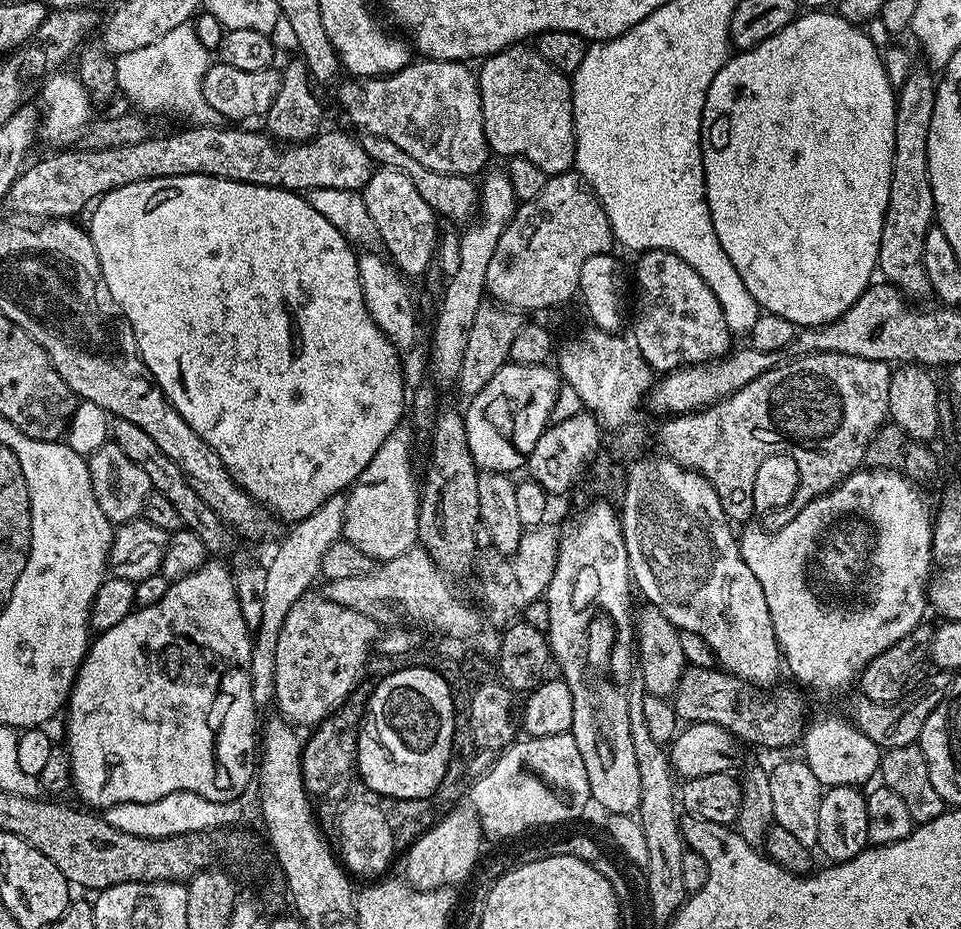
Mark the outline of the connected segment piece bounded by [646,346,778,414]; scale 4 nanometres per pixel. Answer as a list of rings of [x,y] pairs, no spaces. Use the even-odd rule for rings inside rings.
[[[751,346],[743,347],[737,347],[729,351],[728,355],[720,357],[719,360],[712,360],[709,364],[690,364],[686,368],[677,368],[675,372],[661,375],[653,383],[646,398],[647,407],[652,407],[656,412],[668,412],[664,414],[699,412],[700,409],[709,408],[730,394],[742,390],[742,386],[754,382],[754,378],[776,367],[777,353],[754,350]]]

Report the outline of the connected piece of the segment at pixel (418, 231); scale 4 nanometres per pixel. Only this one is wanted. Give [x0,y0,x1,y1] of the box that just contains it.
[362,167,438,277]

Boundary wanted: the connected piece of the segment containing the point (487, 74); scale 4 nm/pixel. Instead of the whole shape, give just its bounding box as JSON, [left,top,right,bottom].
[478,42,576,176]

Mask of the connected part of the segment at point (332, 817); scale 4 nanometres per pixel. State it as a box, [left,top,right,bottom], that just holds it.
[319,783,438,877]

